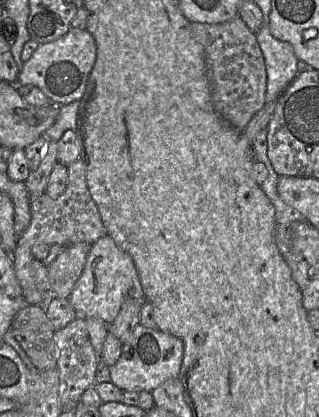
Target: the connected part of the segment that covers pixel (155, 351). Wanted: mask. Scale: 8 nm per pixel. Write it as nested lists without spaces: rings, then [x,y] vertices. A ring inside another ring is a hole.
[[[138,324],[133,331],[129,341],[123,344],[121,357],[117,363],[110,367],[111,382],[122,391],[154,391],[165,381],[178,378],[184,358],[184,343],[173,335],[164,333],[160,330],[146,328]]]

